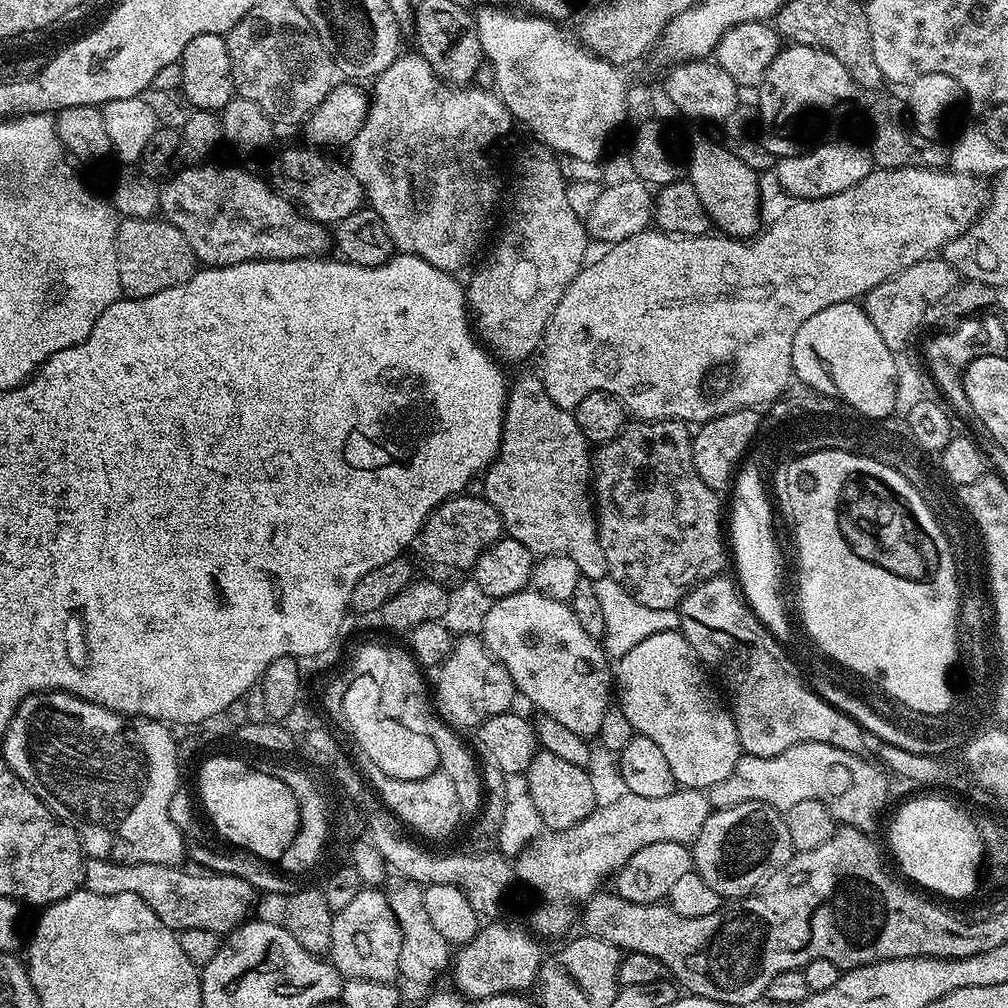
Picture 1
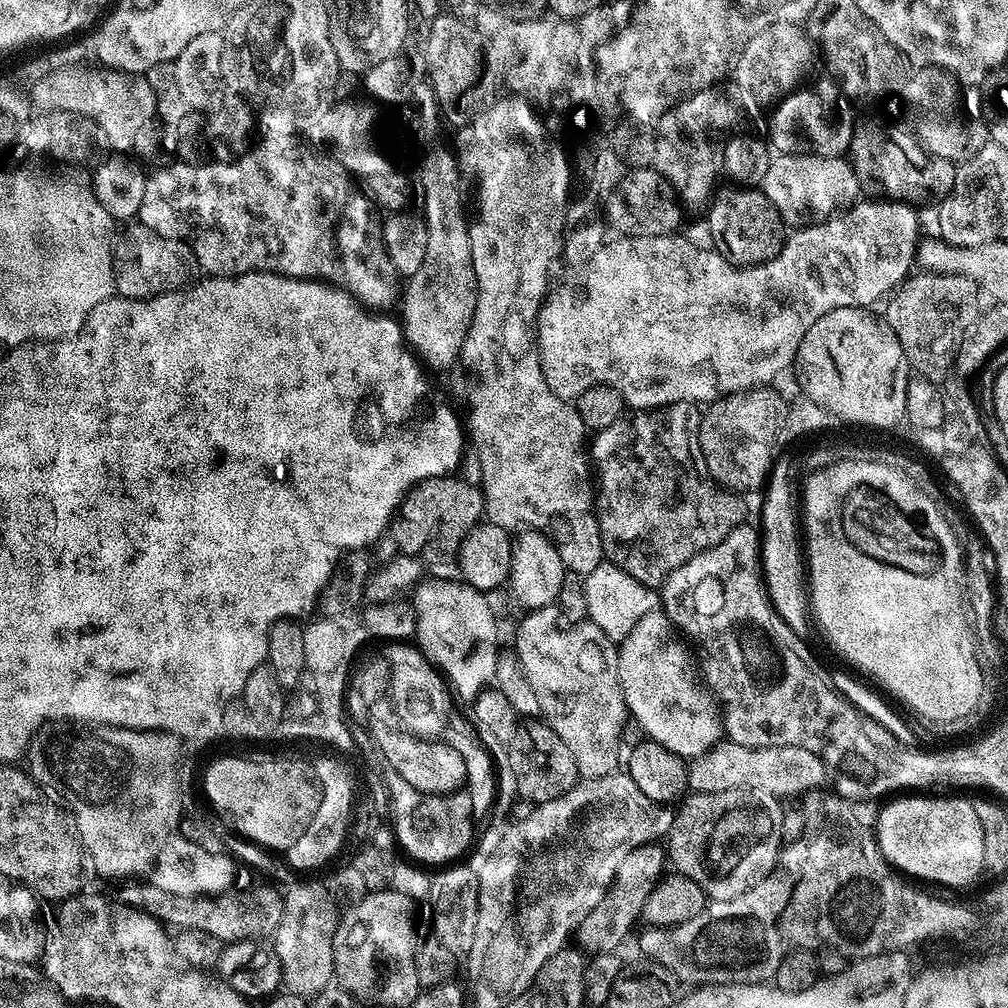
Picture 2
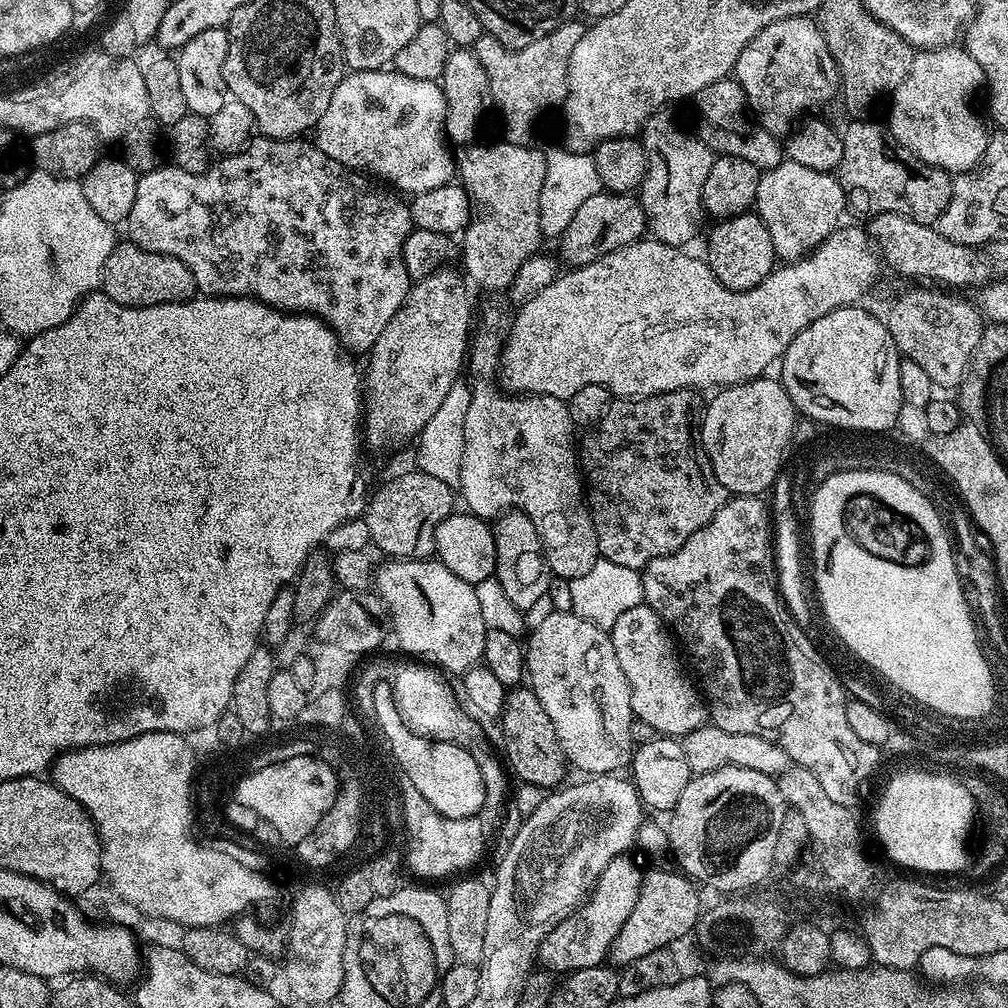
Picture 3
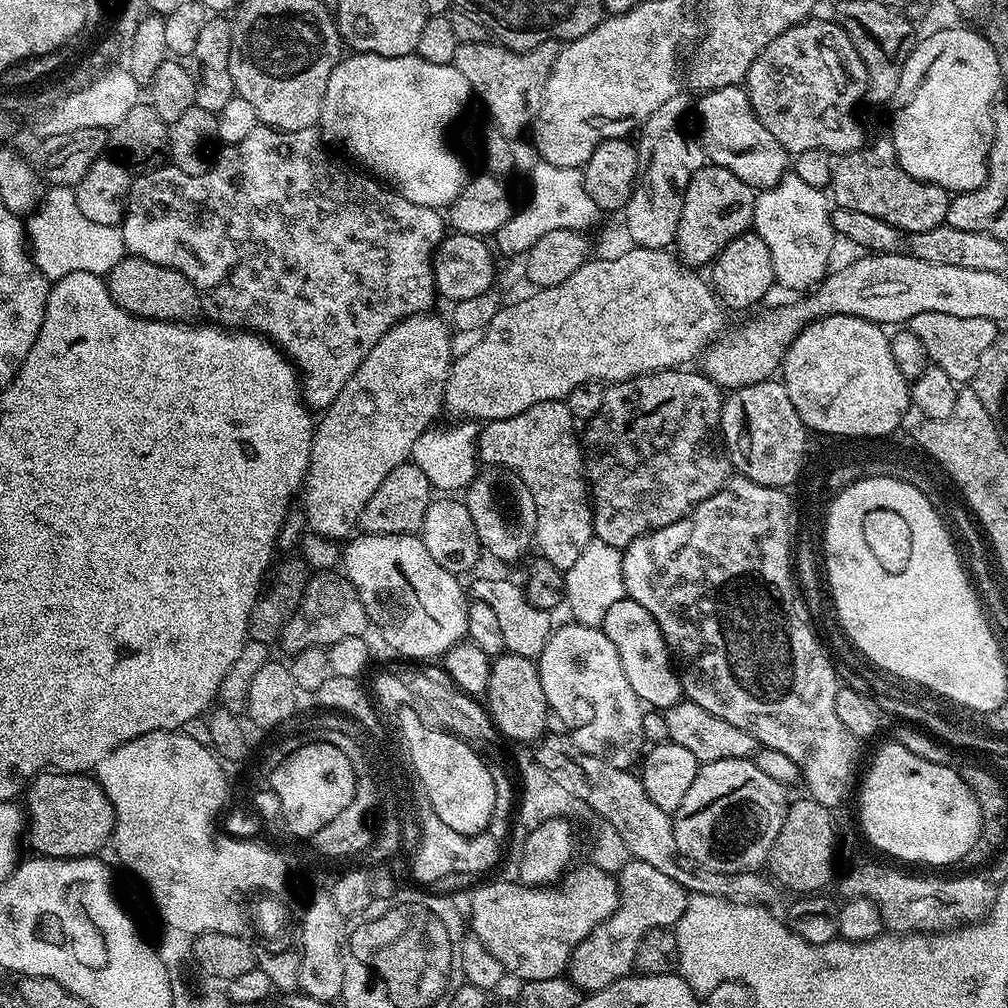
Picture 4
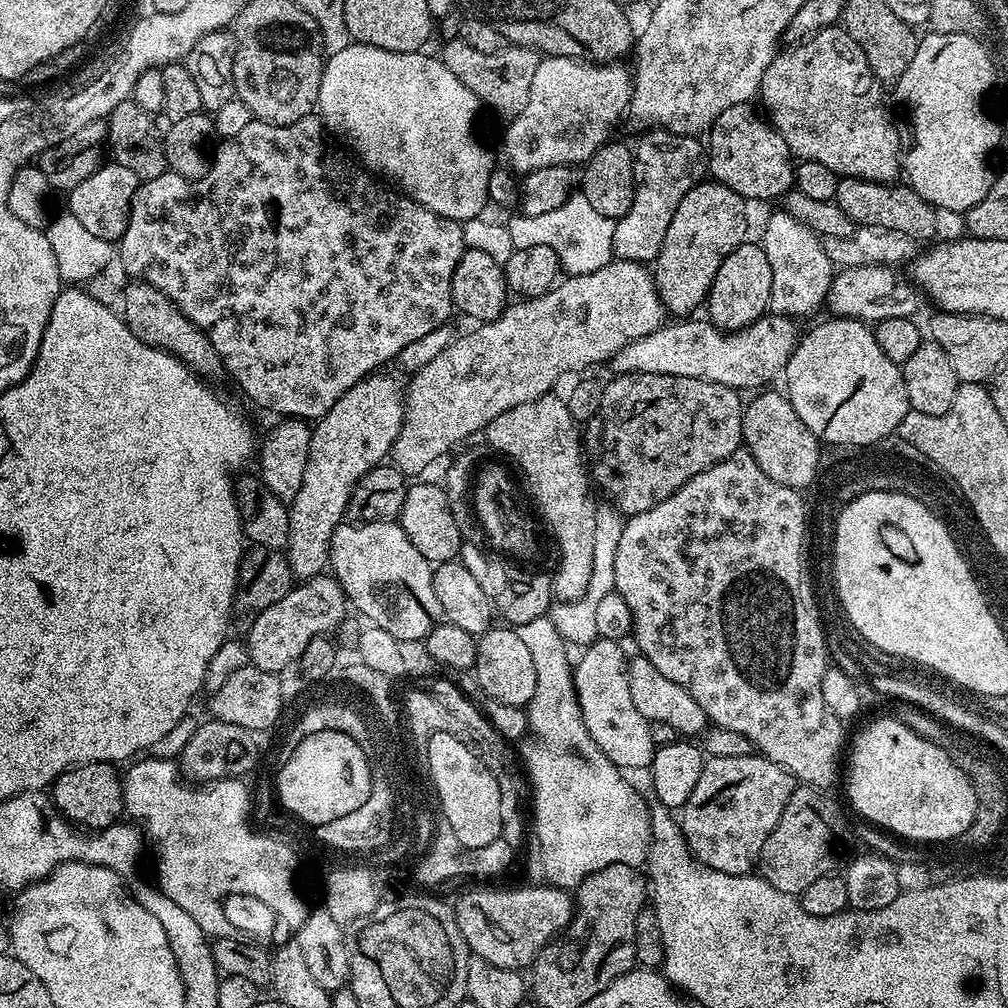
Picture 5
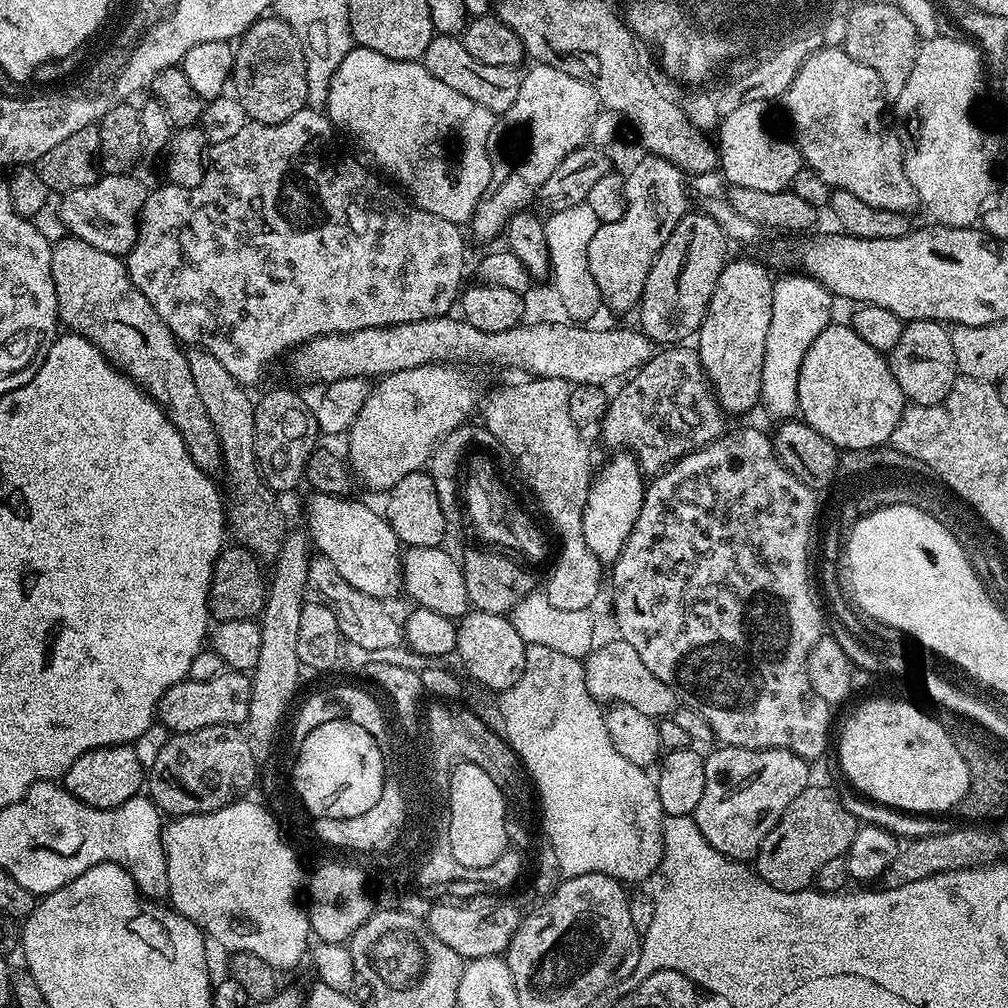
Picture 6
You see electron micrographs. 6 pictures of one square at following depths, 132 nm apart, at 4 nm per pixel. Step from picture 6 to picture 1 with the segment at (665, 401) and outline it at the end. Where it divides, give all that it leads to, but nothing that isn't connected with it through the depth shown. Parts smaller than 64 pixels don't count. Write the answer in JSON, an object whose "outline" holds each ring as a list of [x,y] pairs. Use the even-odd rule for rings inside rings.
{"outline":[[[645,420],[643,422],[632,422],[625,427],[623,432],[618,433],[614,439],[605,444],[599,445],[595,449],[592,457],[592,475],[594,477],[594,511],[598,521],[598,531],[600,533],[600,545],[602,546],[602,554],[606,554],[606,566],[608,567],[608,575],[612,579],[617,580],[618,583],[626,589],[626,591],[633,596],[638,602],[642,602],[642,606],[651,606],[653,610],[670,610],[676,608],[680,601],[684,599],[688,589],[696,587],[701,584],[703,580],[708,580],[712,576],[721,575],[729,567],[730,564],[730,548],[726,543],[726,504],[722,499],[721,493],[715,492],[710,486],[706,486],[706,482],[702,482],[702,478],[698,478],[698,474],[694,470],[694,462],[692,461],[692,438],[693,433],[690,431],[689,425],[685,424],[683,420]]]}

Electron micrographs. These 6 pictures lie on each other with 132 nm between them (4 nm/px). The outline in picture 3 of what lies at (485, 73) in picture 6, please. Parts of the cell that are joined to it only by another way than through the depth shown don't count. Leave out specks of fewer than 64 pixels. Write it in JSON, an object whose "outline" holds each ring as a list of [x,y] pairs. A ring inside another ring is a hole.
{"outline":[[[568,20],[546,34],[546,38],[538,38],[538,42],[530,42],[525,48],[507,48],[498,38],[487,34],[478,38],[474,51],[486,70],[486,78],[490,78],[492,102],[495,111],[504,115],[509,141],[523,141],[527,132],[539,126],[543,116],[550,115],[555,108],[563,109],[564,99],[568,97],[570,54],[574,54],[574,46],[578,46],[585,30],[585,25],[578,21]]]}

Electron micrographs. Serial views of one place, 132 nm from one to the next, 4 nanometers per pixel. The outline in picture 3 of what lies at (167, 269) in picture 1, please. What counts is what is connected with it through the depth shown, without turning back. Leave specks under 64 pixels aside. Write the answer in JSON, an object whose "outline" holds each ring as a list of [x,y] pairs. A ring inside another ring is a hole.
{"outline":[[[116,242],[106,258],[100,283],[104,295],[122,306],[145,308],[155,304],[176,304],[179,300],[191,300],[197,295],[194,274],[178,258],[164,253],[142,249],[131,242]]]}

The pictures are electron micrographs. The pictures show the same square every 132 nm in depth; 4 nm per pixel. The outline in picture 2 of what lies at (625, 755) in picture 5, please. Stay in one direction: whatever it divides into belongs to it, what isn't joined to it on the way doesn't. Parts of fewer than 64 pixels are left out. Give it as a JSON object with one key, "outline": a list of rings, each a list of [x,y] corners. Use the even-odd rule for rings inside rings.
{"outline":[[[556,606],[533,608],[523,615],[516,628],[514,651],[526,674],[526,682],[538,694],[540,716],[566,742],[583,779],[597,780],[612,775],[617,771],[619,764],[616,763],[622,760],[620,734],[626,719],[616,669],[617,645],[590,622],[565,626]]]}

